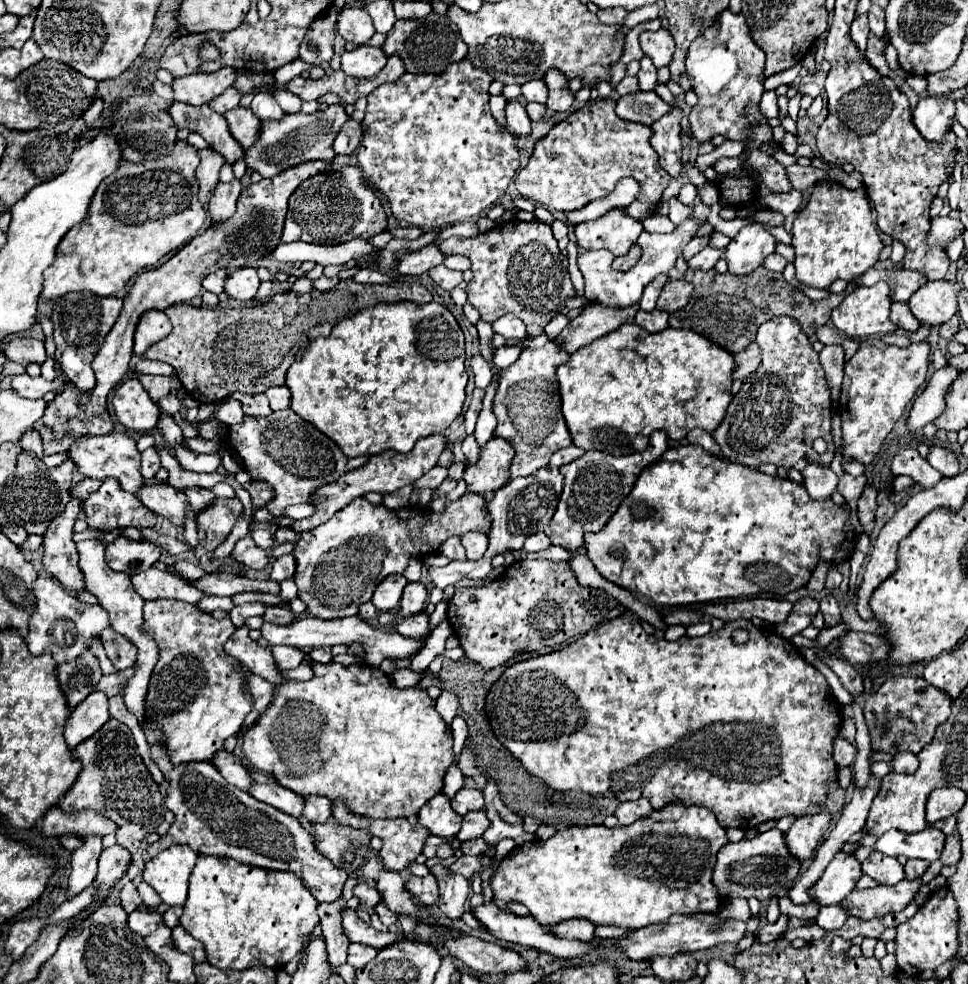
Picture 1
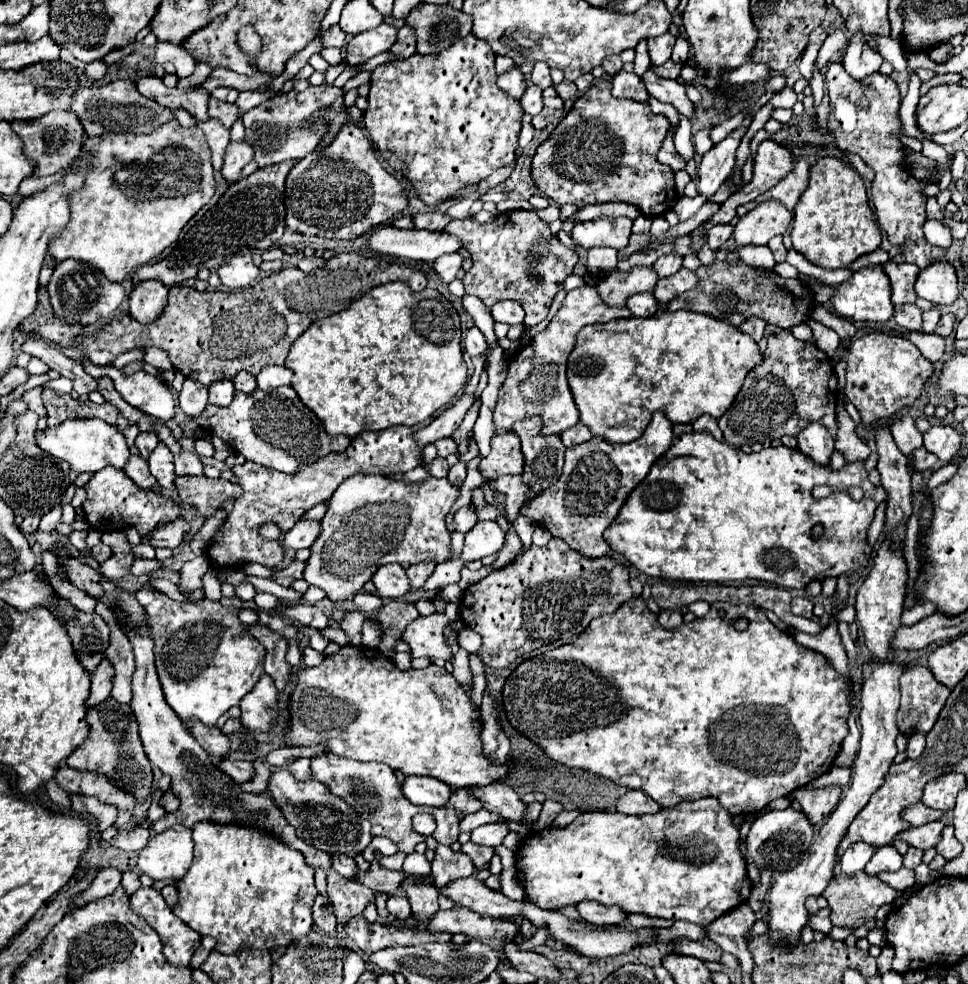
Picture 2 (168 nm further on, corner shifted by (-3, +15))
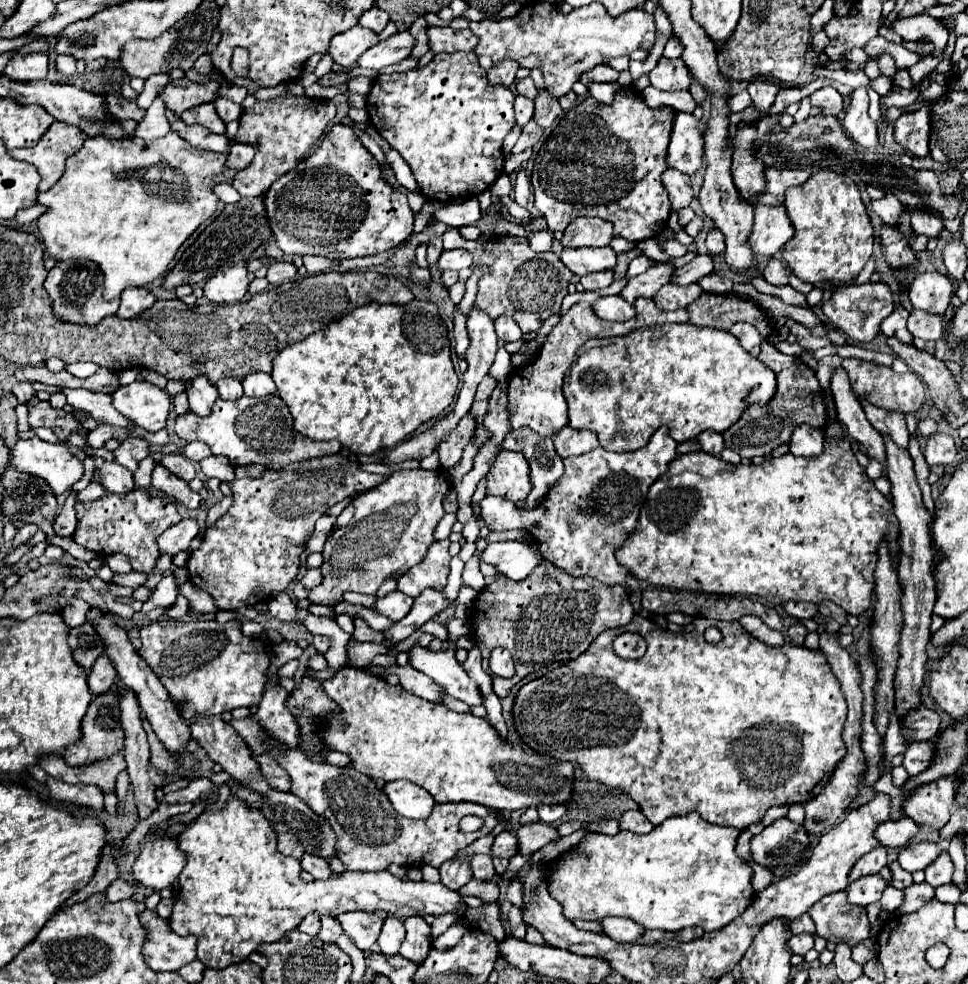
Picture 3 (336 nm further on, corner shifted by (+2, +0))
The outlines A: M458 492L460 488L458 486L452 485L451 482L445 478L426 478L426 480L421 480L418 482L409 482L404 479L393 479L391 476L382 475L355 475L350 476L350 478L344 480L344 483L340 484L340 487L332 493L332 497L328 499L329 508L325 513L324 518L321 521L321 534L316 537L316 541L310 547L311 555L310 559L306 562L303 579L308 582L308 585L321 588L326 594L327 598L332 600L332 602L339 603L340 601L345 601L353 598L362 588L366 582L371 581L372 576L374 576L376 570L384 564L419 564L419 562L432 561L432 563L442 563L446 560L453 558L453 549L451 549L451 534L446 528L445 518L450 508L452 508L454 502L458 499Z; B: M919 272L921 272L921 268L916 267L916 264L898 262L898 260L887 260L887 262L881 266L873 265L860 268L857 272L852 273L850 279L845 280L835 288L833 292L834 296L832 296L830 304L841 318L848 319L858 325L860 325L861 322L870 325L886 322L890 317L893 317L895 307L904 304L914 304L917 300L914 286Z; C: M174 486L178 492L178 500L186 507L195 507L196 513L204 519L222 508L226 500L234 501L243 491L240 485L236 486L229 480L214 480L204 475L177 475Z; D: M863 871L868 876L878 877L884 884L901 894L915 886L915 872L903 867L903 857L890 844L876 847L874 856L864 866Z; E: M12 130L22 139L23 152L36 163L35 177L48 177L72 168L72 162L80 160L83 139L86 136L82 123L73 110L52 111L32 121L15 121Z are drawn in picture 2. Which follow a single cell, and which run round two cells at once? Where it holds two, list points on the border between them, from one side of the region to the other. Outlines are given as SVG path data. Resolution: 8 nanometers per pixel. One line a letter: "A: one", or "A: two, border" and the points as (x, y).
A: one
B: two, border (882, 265), (881, 268), (890, 283), (890, 300), (895, 306)
C: one
D: two, border (903, 867), (889, 872), (879, 872), (877, 876)
E: one

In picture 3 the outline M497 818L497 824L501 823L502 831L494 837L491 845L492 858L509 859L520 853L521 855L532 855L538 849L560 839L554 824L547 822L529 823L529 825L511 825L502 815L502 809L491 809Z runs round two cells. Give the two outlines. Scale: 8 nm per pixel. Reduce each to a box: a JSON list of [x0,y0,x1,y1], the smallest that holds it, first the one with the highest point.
[[491,809,560,855],[491,829,518,859]]

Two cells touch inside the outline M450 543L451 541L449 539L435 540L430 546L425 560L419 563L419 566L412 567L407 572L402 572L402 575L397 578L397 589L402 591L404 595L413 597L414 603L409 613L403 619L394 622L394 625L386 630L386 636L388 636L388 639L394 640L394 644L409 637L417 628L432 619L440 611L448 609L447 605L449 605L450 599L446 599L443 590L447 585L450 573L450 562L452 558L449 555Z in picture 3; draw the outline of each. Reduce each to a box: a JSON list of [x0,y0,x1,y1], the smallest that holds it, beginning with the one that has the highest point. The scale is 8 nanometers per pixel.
[[398,539,450,598],[386,588,450,644]]

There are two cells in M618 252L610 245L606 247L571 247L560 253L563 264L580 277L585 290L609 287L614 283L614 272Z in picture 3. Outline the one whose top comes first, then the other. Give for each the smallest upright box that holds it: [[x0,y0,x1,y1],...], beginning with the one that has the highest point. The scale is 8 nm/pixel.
[[560,245,618,277],[580,270,614,290]]

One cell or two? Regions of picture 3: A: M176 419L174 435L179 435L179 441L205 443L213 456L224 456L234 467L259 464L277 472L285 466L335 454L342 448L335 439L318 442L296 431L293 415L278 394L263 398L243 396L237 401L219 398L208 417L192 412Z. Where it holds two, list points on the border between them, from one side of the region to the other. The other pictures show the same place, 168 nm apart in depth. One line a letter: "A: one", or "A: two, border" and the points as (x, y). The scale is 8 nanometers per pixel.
A: one

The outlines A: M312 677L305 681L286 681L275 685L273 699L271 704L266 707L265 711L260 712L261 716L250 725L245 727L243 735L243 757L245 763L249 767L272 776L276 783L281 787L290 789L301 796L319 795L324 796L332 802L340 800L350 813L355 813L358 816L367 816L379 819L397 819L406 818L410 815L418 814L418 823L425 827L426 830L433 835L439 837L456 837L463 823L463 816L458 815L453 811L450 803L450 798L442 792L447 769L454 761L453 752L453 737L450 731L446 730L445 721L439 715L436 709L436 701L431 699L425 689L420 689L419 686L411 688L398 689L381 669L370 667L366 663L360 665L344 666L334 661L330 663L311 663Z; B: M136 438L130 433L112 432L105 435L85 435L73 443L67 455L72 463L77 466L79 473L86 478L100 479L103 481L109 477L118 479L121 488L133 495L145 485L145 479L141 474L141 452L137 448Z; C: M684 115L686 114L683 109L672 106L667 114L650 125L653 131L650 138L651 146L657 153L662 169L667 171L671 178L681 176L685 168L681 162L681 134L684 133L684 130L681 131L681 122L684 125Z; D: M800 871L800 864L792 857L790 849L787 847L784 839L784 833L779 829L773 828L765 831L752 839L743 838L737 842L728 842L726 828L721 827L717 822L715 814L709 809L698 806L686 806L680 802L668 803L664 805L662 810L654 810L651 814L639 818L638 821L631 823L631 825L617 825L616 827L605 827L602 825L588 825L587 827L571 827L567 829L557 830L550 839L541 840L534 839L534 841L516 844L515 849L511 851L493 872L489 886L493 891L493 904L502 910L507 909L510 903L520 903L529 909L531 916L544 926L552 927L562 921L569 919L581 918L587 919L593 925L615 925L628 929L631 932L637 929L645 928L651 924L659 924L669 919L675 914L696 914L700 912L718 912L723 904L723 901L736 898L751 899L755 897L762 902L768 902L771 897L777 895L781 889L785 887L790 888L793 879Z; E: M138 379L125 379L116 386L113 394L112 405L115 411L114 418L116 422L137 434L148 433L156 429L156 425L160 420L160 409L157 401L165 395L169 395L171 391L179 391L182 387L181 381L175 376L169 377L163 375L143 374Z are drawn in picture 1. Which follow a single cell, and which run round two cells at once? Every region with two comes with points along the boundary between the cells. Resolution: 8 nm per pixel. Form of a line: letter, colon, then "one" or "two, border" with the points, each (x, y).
A: two, border (441, 792), (439, 791), (429, 798), (420, 807), (418, 813)
B: one
C: one
D: two, border (727, 841), (716, 853), (711, 874), (711, 882), (723, 900)
E: two, border (138, 378), (144, 390), (156, 402)

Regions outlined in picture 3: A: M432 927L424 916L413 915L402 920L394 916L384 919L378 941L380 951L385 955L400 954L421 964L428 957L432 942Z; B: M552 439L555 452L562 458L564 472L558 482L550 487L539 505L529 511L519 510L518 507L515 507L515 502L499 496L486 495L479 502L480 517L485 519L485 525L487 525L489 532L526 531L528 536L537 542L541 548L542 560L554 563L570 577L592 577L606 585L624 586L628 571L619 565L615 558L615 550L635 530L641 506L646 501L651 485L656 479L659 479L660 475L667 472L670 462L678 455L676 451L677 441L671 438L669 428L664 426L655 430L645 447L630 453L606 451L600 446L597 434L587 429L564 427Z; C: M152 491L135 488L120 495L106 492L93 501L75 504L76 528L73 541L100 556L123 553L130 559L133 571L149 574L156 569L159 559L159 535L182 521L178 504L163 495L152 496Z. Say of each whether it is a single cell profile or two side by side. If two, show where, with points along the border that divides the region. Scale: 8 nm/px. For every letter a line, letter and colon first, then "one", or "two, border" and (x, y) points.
A: two, border (404, 920), (405, 935), (397, 951), (398, 953)
B: two, border (600, 446), (596, 446), (582, 454), (562, 459)
C: one

